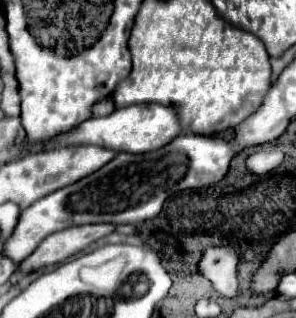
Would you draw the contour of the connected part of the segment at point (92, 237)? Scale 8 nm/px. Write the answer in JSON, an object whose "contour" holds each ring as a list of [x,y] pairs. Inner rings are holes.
{"contour":[[[80,225],[80,227],[68,227],[64,231],[52,233],[34,249],[32,255],[28,255],[24,261],[20,261],[16,265],[16,269],[22,273],[32,273],[42,267],[60,263],[60,261],[80,253],[90,243],[106,237],[112,231],[114,231],[112,225]]]}

